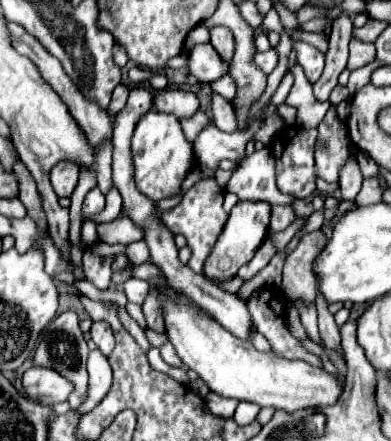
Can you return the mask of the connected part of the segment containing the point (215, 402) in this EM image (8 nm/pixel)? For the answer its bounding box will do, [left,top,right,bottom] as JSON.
[206,392,238,418]

